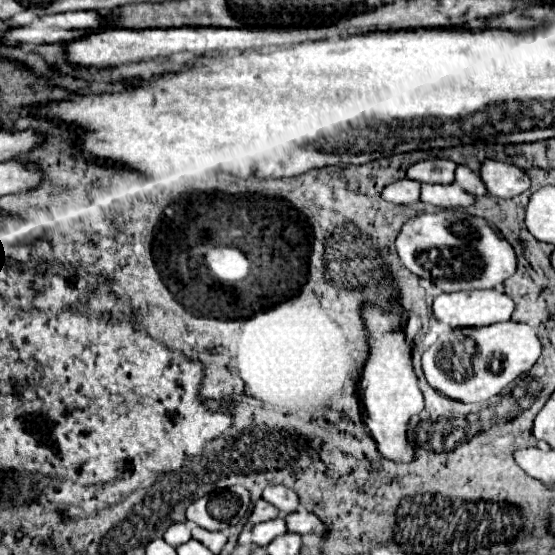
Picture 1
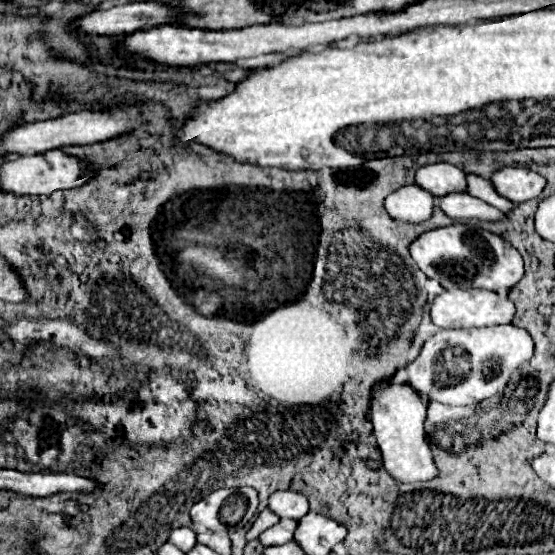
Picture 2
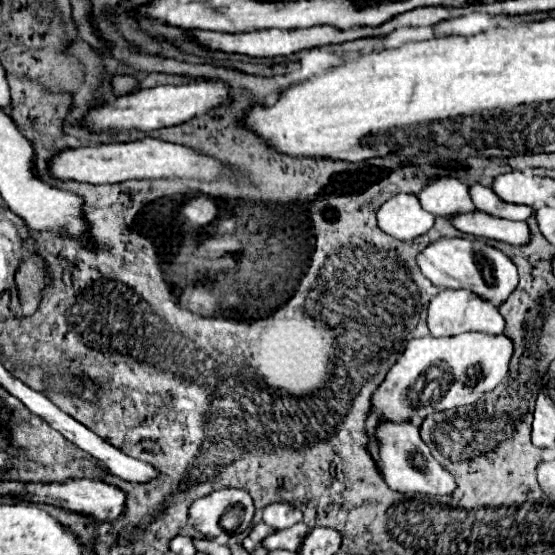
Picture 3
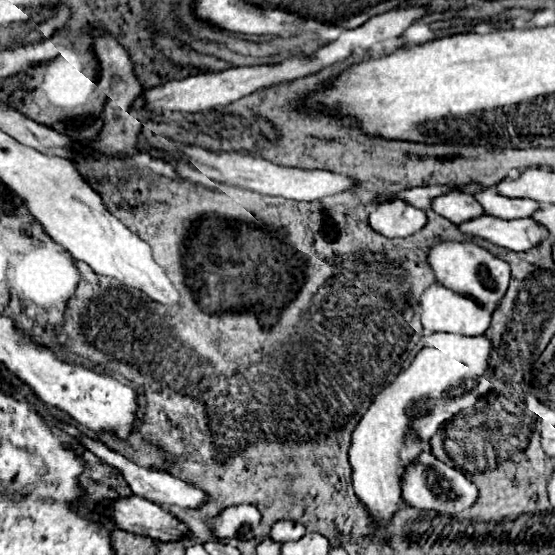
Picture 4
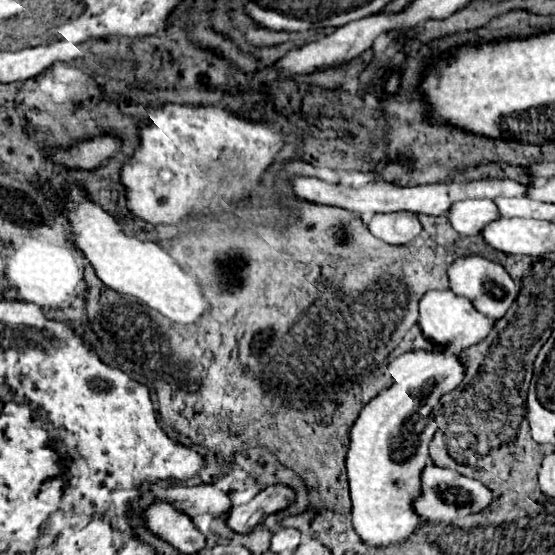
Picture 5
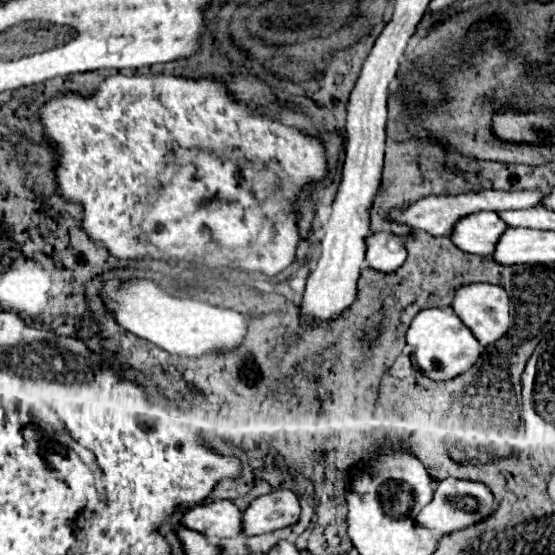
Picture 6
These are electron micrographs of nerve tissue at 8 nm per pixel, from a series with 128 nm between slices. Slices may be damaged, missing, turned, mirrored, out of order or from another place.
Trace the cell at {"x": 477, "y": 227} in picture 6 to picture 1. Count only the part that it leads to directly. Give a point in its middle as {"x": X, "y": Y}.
{"x": 434, "y": 170}

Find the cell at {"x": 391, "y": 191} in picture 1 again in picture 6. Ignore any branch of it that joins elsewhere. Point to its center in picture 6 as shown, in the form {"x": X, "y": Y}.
{"x": 385, "y": 252}

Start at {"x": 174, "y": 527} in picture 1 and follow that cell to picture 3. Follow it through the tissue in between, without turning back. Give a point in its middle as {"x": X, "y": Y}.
{"x": 183, "y": 546}

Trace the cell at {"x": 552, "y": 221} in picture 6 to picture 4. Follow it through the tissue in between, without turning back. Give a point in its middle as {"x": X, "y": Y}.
{"x": 494, "y": 204}

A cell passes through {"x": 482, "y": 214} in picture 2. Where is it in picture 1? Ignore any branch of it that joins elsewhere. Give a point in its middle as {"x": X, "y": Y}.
{"x": 445, "y": 196}

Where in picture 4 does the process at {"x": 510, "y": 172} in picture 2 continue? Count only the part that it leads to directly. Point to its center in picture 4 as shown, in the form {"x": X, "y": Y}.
{"x": 545, "y": 187}

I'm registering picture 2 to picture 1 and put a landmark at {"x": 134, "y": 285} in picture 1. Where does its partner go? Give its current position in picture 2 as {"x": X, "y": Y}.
{"x": 136, "y": 284}

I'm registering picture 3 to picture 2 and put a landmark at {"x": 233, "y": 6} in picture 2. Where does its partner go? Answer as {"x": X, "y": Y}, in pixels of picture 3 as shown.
{"x": 240, "y": 3}

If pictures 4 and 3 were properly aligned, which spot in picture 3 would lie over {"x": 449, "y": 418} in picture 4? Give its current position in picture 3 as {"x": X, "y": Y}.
{"x": 442, "y": 412}

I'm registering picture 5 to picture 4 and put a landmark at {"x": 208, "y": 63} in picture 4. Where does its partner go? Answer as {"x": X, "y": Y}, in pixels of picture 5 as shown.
{"x": 209, "y": 64}

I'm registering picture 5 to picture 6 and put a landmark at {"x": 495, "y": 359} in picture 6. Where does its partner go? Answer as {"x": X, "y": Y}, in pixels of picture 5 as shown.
{"x": 501, "y": 348}

